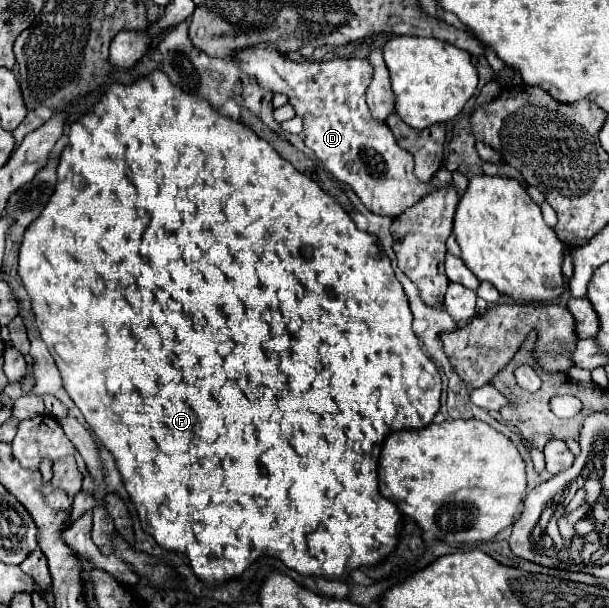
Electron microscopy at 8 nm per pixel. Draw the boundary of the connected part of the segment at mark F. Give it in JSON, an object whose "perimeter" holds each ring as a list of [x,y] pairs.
{"perimeter":[[[154,72],[146,78],[140,78],[138,82],[124,86],[124,84],[112,84],[108,92],[96,102],[94,110],[88,114],[78,116],[76,122],[70,124],[70,144],[64,148],[60,156],[60,166],[58,166],[58,186],[56,192],[52,194],[50,202],[42,210],[40,218],[30,224],[30,228],[24,234],[22,246],[20,246],[20,278],[32,298],[34,314],[36,314],[36,326],[40,330],[42,340],[48,346],[48,352],[52,354],[68,396],[74,400],[74,404],[80,408],[84,414],[84,420],[90,424],[94,436],[102,442],[102,446],[114,456],[116,468],[122,476],[124,488],[130,496],[130,500],[136,506],[142,530],[150,534],[160,548],[170,550],[170,552],[184,552],[190,560],[192,572],[208,586],[216,588],[232,578],[242,576],[242,572],[254,564],[262,554],[280,558],[288,568],[296,570],[302,576],[312,576],[312,578],[348,578],[352,570],[360,566],[376,566],[380,564],[388,554],[392,554],[398,546],[398,524],[400,524],[400,510],[396,504],[392,504],[388,498],[384,498],[378,492],[378,458],[382,450],[382,442],[386,436],[398,430],[420,430],[426,428],[434,416],[440,410],[440,392],[442,392],[442,382],[440,374],[434,366],[434,362],[422,352],[418,338],[412,332],[412,312],[408,308],[408,298],[404,294],[402,284],[396,280],[394,270],[390,266],[390,260],[386,254],[382,254],[376,236],[362,232],[356,228],[354,220],[346,214],[346,210],[322,188],[310,180],[308,176],[300,174],[288,160],[284,160],[266,140],[258,138],[246,124],[234,122],[220,112],[216,112],[208,102],[190,96],[176,88],[164,72]]]}

